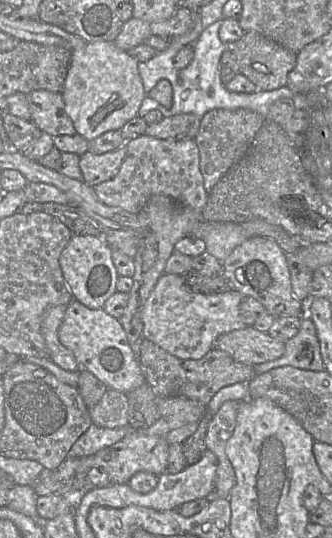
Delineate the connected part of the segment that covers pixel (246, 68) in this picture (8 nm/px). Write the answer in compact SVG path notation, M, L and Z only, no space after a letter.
M246 31L238 41L225 45L234 53L240 73L248 77L257 90L271 91L287 86L297 53L256 31Z

